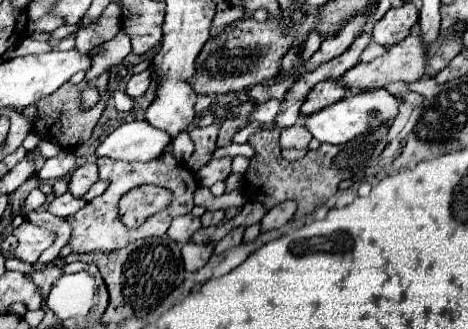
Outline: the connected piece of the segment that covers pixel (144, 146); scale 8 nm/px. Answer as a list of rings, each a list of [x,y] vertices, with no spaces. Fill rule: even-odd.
[[[125,122],[117,130],[113,130],[97,148],[97,156],[107,156],[115,160],[153,160],[157,154],[171,144],[167,132],[157,130],[149,122]]]

